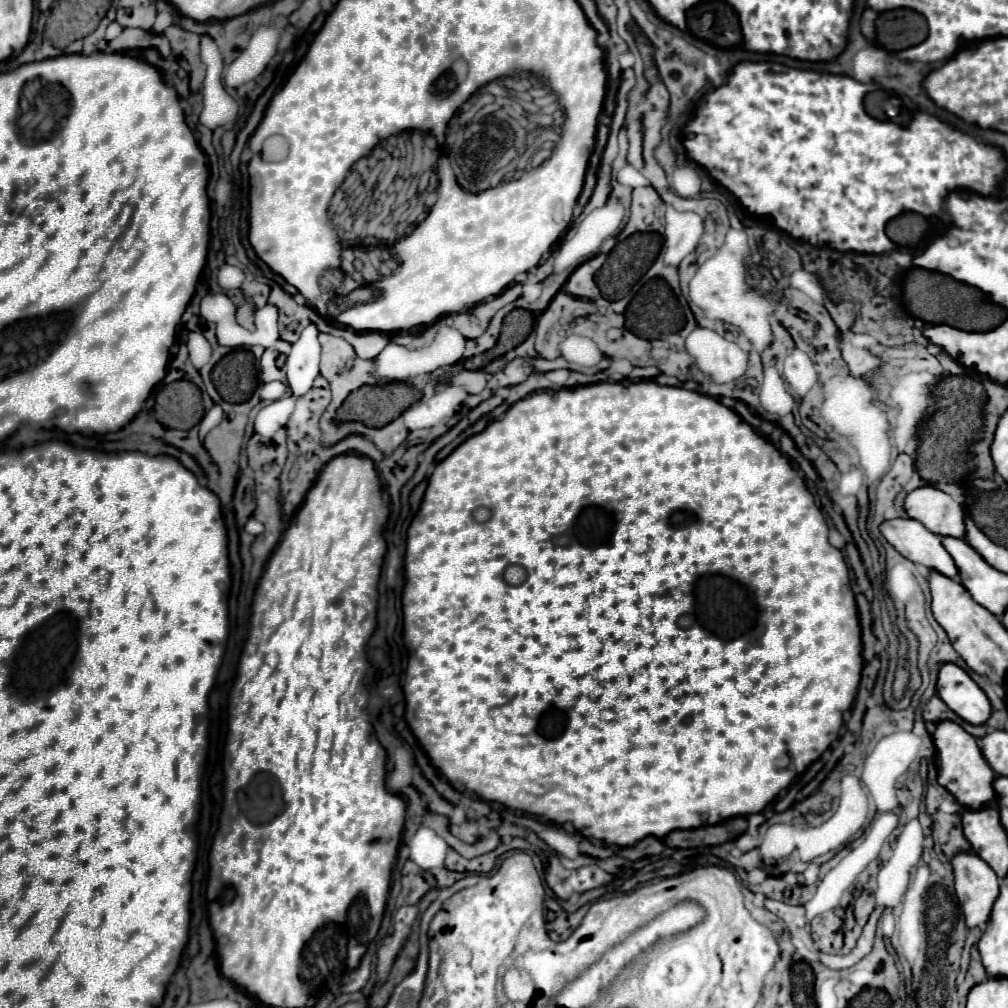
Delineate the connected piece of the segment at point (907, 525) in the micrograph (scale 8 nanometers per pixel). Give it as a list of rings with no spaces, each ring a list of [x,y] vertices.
[[[889,519],[881,523],[883,537],[909,561],[935,569],[951,579],[957,579],[957,567],[951,555],[941,547],[941,537],[925,529],[915,519]]]

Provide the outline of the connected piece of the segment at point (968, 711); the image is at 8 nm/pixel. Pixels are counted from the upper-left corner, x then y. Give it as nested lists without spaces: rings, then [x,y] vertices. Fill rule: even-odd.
[[[943,663],[937,675],[937,695],[967,723],[985,723],[989,719],[989,699],[977,683],[955,663]]]

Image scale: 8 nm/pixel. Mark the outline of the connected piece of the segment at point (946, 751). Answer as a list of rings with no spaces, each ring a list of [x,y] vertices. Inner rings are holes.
[[[939,721],[933,729],[933,743],[939,751],[939,775],[937,781],[943,785],[959,805],[963,807],[985,807],[993,799],[993,769],[985,763],[977,739],[961,729],[953,721]]]

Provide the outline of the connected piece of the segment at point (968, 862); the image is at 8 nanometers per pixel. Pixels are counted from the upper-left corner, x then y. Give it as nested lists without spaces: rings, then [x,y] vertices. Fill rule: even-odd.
[[[957,853],[951,859],[955,875],[955,895],[969,929],[987,923],[993,899],[997,899],[999,879],[995,871],[975,853]]]

